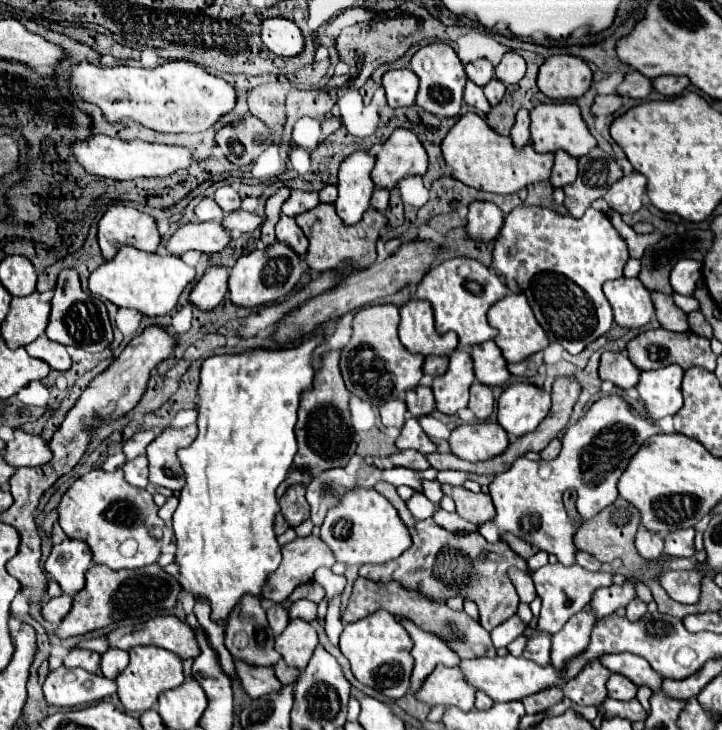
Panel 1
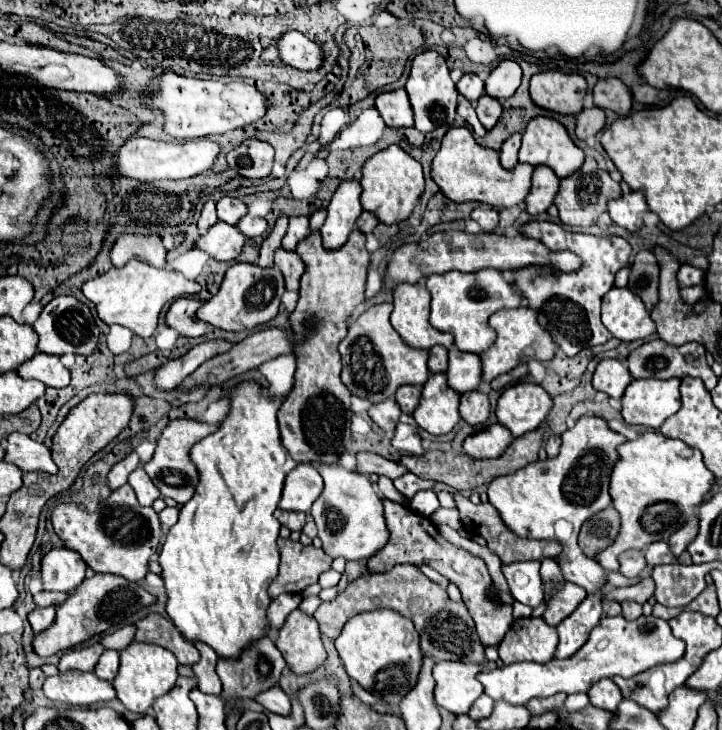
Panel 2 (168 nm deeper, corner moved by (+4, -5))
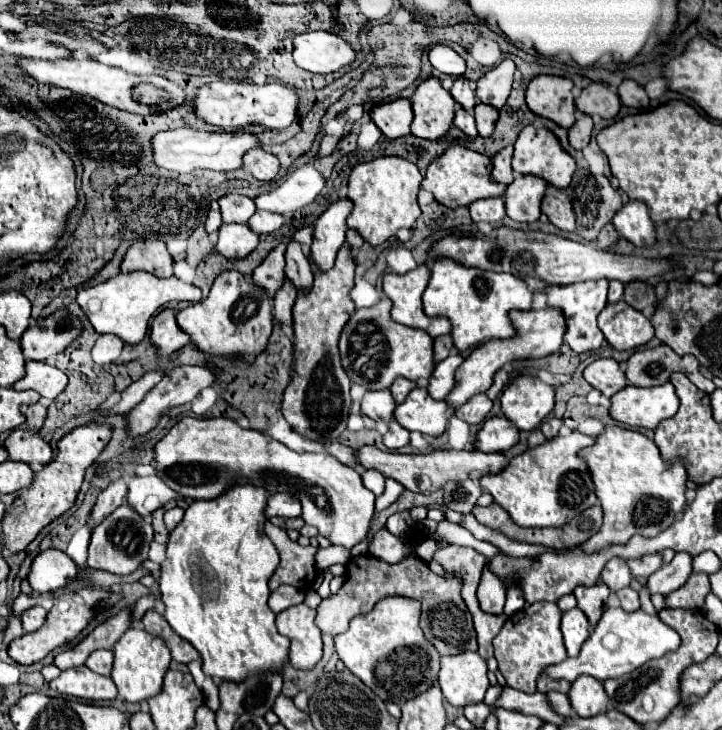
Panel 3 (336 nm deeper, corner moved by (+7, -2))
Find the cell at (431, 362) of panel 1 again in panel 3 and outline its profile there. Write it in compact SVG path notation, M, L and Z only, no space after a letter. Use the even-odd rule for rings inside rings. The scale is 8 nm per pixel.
M443 335L435 339L435 363L443 361L445 357L449 357L453 351L453 339L451 335Z

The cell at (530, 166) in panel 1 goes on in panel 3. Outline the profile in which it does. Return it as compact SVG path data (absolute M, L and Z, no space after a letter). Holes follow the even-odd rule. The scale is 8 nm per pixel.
M451 145L441 157L437 157L425 175L425 181L421 183L421 189L429 191L435 201L439 201L441 205L449 207L449 209L457 209L457 207L467 207L477 199L487 199L487 197L501 197L505 193L505 185L491 181L489 173L491 173L491 159L471 151L467 147L461 145Z

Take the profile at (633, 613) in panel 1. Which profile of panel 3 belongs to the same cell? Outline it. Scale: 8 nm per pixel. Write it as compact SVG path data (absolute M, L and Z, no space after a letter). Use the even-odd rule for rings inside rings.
M625 587L625 589L617 591L617 597L619 597L623 609L627 609L627 611L637 611L639 609L639 593L633 591L631 587Z

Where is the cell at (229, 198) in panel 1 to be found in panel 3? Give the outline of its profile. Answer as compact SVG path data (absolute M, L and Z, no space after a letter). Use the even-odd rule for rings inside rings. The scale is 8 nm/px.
M225 195L219 199L221 215L225 223L247 223L255 213L255 203L243 195Z

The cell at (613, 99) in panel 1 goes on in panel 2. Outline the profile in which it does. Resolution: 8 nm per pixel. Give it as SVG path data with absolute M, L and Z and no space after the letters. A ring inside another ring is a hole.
M598 106L594 108L584 108L578 116L576 116L576 136L586 140L592 134L598 134L606 124L606 112Z

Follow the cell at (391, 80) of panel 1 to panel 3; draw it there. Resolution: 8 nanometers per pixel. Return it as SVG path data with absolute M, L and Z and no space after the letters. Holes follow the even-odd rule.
M397 99L391 103L383 103L373 107L369 113L371 121L379 127L379 131L387 139L399 139L409 133L409 125L413 121L413 111L411 111L411 101L407 99Z

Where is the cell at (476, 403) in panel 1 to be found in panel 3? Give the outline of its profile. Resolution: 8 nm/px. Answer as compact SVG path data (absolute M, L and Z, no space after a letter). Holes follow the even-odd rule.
M481 393L477 397L471 397L469 403L465 403L461 409L455 411L455 415L459 419L467 421L469 425L477 425L477 423L483 423L485 421L485 417L491 411L491 407L493 407L491 399L485 393Z

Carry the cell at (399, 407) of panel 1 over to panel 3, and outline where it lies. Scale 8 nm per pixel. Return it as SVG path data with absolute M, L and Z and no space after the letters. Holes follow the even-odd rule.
M381 389L381 391L367 391L365 397L361 399L361 411L363 415L375 419L375 421L391 421L393 419L393 409L395 409L395 401L391 397L389 389Z

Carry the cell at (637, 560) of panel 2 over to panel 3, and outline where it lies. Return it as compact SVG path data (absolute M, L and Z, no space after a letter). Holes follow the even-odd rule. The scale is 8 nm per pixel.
M617 557L607 561L601 571L601 583L605 583L609 591L619 591L627 587L631 583L631 577L629 577L629 569L625 569L625 561Z

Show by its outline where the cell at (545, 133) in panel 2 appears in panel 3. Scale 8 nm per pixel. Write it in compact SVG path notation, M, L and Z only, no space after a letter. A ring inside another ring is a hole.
M533 125L523 127L515 141L515 155L513 155L513 171L521 175L535 175L547 181L547 185L555 189L565 189L571 183L575 173L575 161L569 153L565 153L557 141L557 137L549 129L535 129Z

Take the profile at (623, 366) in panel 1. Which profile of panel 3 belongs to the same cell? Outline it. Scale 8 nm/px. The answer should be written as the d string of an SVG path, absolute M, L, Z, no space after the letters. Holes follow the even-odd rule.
M597 359L583 371L589 385L599 389L605 397L613 397L627 385L627 377L615 359Z

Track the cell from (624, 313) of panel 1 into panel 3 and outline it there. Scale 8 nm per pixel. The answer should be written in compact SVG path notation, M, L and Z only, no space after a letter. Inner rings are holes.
M625 301L607 305L603 309L599 315L599 327L607 343L617 351L647 345L655 335L651 321L641 311L625 305Z

